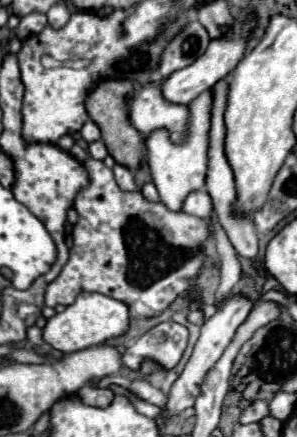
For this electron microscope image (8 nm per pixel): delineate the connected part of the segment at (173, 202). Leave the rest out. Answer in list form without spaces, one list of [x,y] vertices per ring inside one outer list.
[[[209,90],[203,92],[197,100],[193,100],[189,108],[191,108],[191,126],[189,136],[183,144],[173,144],[167,132],[153,132],[145,138],[147,164],[153,176],[153,184],[159,190],[161,202],[173,212],[179,212],[183,208],[183,202],[191,192],[205,188],[205,144],[207,144],[205,136],[209,132]]]

